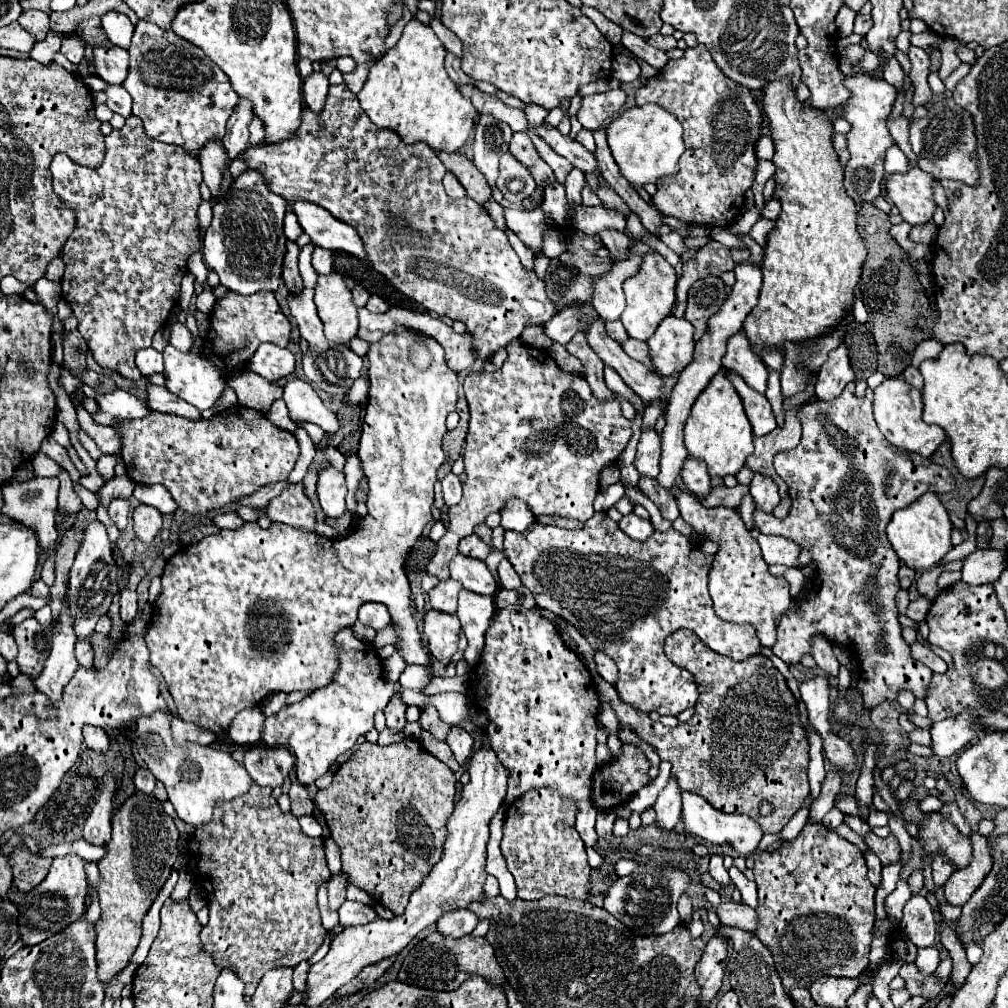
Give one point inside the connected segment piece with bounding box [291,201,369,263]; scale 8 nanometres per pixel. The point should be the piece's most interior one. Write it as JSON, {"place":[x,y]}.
{"place":[326,231]}

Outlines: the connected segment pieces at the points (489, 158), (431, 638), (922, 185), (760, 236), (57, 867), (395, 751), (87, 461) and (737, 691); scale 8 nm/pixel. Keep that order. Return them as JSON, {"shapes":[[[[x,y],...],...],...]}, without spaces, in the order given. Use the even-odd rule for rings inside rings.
{"shapes":[[[[479,115],[473,139],[473,163],[487,177],[491,187],[497,183],[499,157],[507,151],[511,135],[513,131],[507,123],[491,115]]],[[[429,609],[423,617],[423,623],[425,623],[425,637],[427,637],[429,653],[447,665],[451,657],[457,653],[459,631],[461,631],[457,615]]],[[[913,167],[905,175],[889,175],[887,191],[901,217],[911,225],[923,225],[933,217],[935,201],[931,189],[933,177],[923,173],[919,167]]],[[[759,219],[753,227],[751,227],[751,231],[749,231],[749,235],[763,247],[763,243],[767,241],[767,235],[771,233],[771,229],[775,227],[775,221],[769,221],[769,219]]],[[[79,855],[55,857],[47,877],[31,889],[21,905],[19,905],[19,931],[25,945],[37,945],[47,937],[63,931],[75,919],[81,919],[85,913],[85,895],[87,895],[87,875],[85,875],[85,859]]],[[[415,737],[389,747],[365,741],[339,767],[333,783],[317,791],[315,797],[317,809],[327,819],[331,839],[341,851],[347,881],[401,915],[409,895],[441,859],[445,823],[453,813],[455,783],[455,773],[425,751]]],[[[81,453],[81,459],[83,463],[86,465],[87,470],[89,472],[88,476],[81,476],[80,484],[83,485],[86,489],[89,489],[91,492],[95,493],[101,486],[105,484],[105,480],[99,473],[94,466],[94,460],[91,458],[89,453]]],[[[679,629],[665,639],[665,655],[675,665],[691,671],[695,681],[699,683],[701,699],[695,703],[695,715],[687,723],[679,723],[677,727],[669,729],[663,727],[659,721],[651,721],[645,713],[635,711],[635,707],[631,707],[629,703],[623,703],[623,699],[619,699],[619,691],[615,691],[613,685],[605,681],[599,681],[595,685],[599,699],[613,707],[621,727],[629,727],[637,737],[647,741],[663,761],[669,761],[673,765],[671,775],[675,775],[681,789],[699,793],[709,805],[723,813],[739,813],[757,819],[763,833],[779,833],[789,823],[789,819],[803,807],[809,795],[809,743],[799,719],[797,699],[789,691],[785,677],[763,655],[751,655],[751,659],[743,661],[727,659],[725,655],[711,651],[693,631],[687,629]],[[761,801],[769,801],[773,805],[771,817],[759,815]]]]}

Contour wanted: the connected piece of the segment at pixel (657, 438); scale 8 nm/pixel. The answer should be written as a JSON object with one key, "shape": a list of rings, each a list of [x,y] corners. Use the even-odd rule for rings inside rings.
{"shape":[[[647,427],[641,433],[635,467],[641,475],[659,475],[659,457],[661,457],[661,435],[655,427]]]}

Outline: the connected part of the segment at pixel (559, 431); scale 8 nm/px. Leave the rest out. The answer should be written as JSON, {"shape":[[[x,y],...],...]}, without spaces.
{"shape":[[[519,339],[511,341],[507,347],[507,353],[509,357],[505,359],[503,367],[493,371],[493,373],[485,373],[485,371],[473,371],[465,377],[465,397],[467,397],[467,403],[469,403],[469,411],[471,411],[471,421],[469,421],[469,433],[467,433],[467,439],[465,439],[465,451],[463,451],[463,457],[465,457],[465,473],[467,473],[467,481],[463,483],[463,499],[449,507],[449,525],[447,525],[447,533],[437,541],[437,551],[431,559],[431,563],[427,565],[427,573],[437,577],[439,581],[447,579],[449,577],[449,561],[457,555],[457,543],[471,535],[475,531],[477,525],[485,523],[487,515],[489,513],[495,513],[495,511],[501,511],[501,507],[505,505],[507,499],[521,499],[527,503],[527,507],[533,511],[533,515],[559,515],[559,517],[567,517],[567,519],[577,519],[581,523],[585,523],[587,519],[591,519],[591,515],[595,513],[593,511],[593,501],[595,501],[595,495],[599,491],[599,473],[601,469],[609,467],[609,465],[615,465],[619,455],[623,453],[623,449],[627,447],[629,439],[631,439],[631,425],[629,425],[629,419],[625,419],[621,415],[621,407],[619,407],[619,401],[613,397],[605,403],[597,401],[587,385],[587,381],[581,377],[581,375],[573,375],[573,373],[567,373],[563,371],[555,359],[547,353],[547,351],[539,351],[535,347],[527,347],[523,345]]]}

